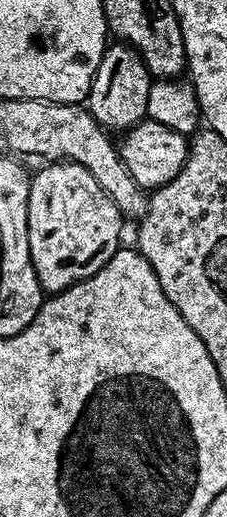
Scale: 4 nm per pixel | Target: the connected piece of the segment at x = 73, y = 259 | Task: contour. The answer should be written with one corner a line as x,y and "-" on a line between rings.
57,161
55,165
45,165
44,168
35,170
34,176
31,178
31,183
30,203
28,204
30,259
34,259
34,271
38,271
38,283
43,287
45,294
55,295
61,293
63,289
70,288
71,285
78,283
82,279
93,277
116,254
116,250
121,248
122,245
122,241
120,241
120,224
122,224
122,218
118,207
114,207
114,203
106,195
106,191
102,191
102,187
98,187
98,179
94,179
94,175
90,175
90,171
86,171
86,167
82,167
73,161

